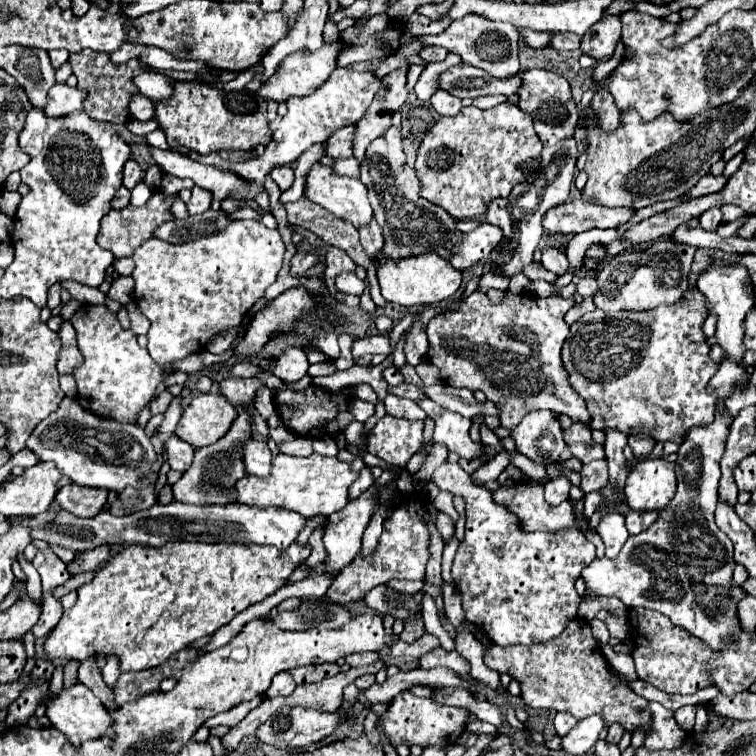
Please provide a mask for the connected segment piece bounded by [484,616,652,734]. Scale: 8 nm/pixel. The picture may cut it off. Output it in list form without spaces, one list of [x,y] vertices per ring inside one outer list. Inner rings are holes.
[[[576,616],[558,638],[538,646],[502,648],[498,644],[490,644],[484,652],[484,664],[500,674],[516,678],[522,688],[522,700],[528,708],[570,712],[578,720],[598,714],[604,718],[606,726],[618,722],[626,732],[634,732],[636,728],[642,728],[644,734],[650,732],[652,714],[648,700],[636,696],[626,684],[618,684],[612,678],[602,656],[602,646],[592,636],[592,628],[584,618]]]

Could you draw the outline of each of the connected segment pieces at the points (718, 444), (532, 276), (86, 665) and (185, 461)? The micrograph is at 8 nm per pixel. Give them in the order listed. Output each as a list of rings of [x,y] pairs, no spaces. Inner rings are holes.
[[[724,408],[724,416],[722,416],[722,418],[716,416],[716,420],[714,420],[712,424],[692,428],[692,430],[688,432],[686,440],[680,444],[678,458],[676,458],[676,462],[674,462],[674,470],[676,470],[676,474],[678,474],[678,488],[676,488],[676,494],[674,494],[674,498],[668,502],[668,506],[662,508],[662,512],[658,512],[658,520],[656,520],[650,528],[646,528],[644,532],[640,532],[640,534],[636,534],[636,536],[630,536],[630,538],[626,540],[626,544],[622,546],[620,554],[618,554],[614,560],[606,558],[606,556],[604,556],[604,558],[594,558],[594,562],[590,562],[590,566],[586,566],[586,570],[582,570],[582,574],[580,574],[580,576],[584,578],[584,582],[586,582],[586,592],[596,594],[596,596],[616,596],[616,598],[622,600],[628,608],[638,608],[638,606],[642,606],[642,608],[650,608],[650,610],[656,610],[656,612],[660,612],[660,614],[666,614],[676,626],[686,628],[690,634],[698,636],[700,640],[704,640],[704,642],[706,642],[710,648],[714,648],[714,650],[722,650],[724,644],[726,644],[724,638],[728,638],[728,636],[732,636],[732,634],[736,634],[736,632],[740,630],[740,626],[738,626],[738,602],[746,596],[746,592],[744,592],[742,586],[730,586],[732,570],[734,570],[734,566],[736,566],[736,562],[734,562],[734,558],[732,558],[734,546],[732,546],[730,538],[714,526],[714,510],[716,510],[716,504],[718,504],[720,458],[722,458],[722,454],[724,454],[724,446],[726,446],[728,434],[730,434],[730,416],[728,416],[726,408]]]
[[[532,262],[524,267],[523,274],[525,274],[531,281],[545,280],[548,283],[553,283],[557,280],[559,275],[546,270],[540,263]]]
[[[90,658],[90,662],[82,662],[78,668],[78,682],[82,682],[84,686],[88,686],[108,710],[114,710],[114,694],[110,690],[110,686],[106,686],[106,682],[102,680],[102,672],[96,666],[96,658]]]
[[[172,436],[168,442],[166,442],[166,456],[168,456],[168,464],[172,470],[178,470],[178,472],[186,472],[192,464],[192,458],[194,458],[194,448],[182,440],[178,440],[176,436]]]

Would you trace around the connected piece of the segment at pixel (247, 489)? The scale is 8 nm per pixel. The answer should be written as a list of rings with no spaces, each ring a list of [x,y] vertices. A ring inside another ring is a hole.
[[[278,454],[272,458],[272,470],[266,478],[254,478],[246,474],[240,478],[232,490],[236,492],[236,502],[246,506],[276,506],[284,510],[294,510],[304,518],[312,518],[316,514],[334,514],[348,504],[348,488],[358,478],[350,470],[350,464],[340,462],[338,458],[326,458],[320,454],[310,454],[306,458]]]

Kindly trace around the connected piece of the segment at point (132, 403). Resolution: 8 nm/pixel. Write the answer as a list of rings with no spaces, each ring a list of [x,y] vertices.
[[[80,306],[70,322],[76,328],[78,348],[84,356],[84,362],[74,368],[74,380],[78,386],[76,400],[84,410],[100,418],[134,424],[140,410],[152,400],[156,386],[166,378],[162,368],[150,358],[148,350],[138,346],[136,334],[124,330],[116,314],[106,306]]]

